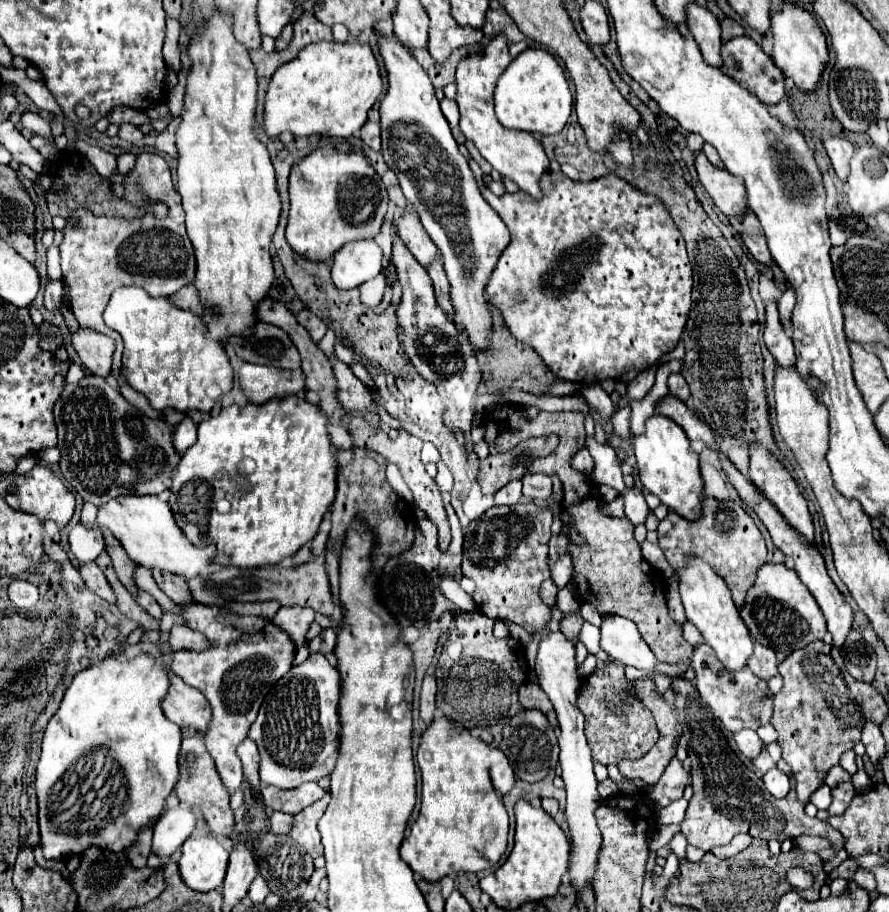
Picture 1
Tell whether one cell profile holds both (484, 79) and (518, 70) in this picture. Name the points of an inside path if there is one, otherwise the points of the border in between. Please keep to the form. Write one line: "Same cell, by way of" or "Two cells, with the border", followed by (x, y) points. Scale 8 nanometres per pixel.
Two cells, with the border (512, 58), (511, 63), (509, 63), (505, 72), (497, 81), (494, 95), (497, 119), (499, 119), (499, 123), (504, 128), (510, 129)

